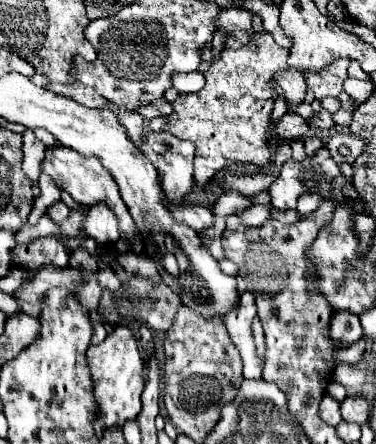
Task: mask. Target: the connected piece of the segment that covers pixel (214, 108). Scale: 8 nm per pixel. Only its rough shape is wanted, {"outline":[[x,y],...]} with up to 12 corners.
{"outline":[[269,33],[225,43],[205,87],[179,95],[165,131],[193,141],[199,187],[231,163],[265,167]]}

